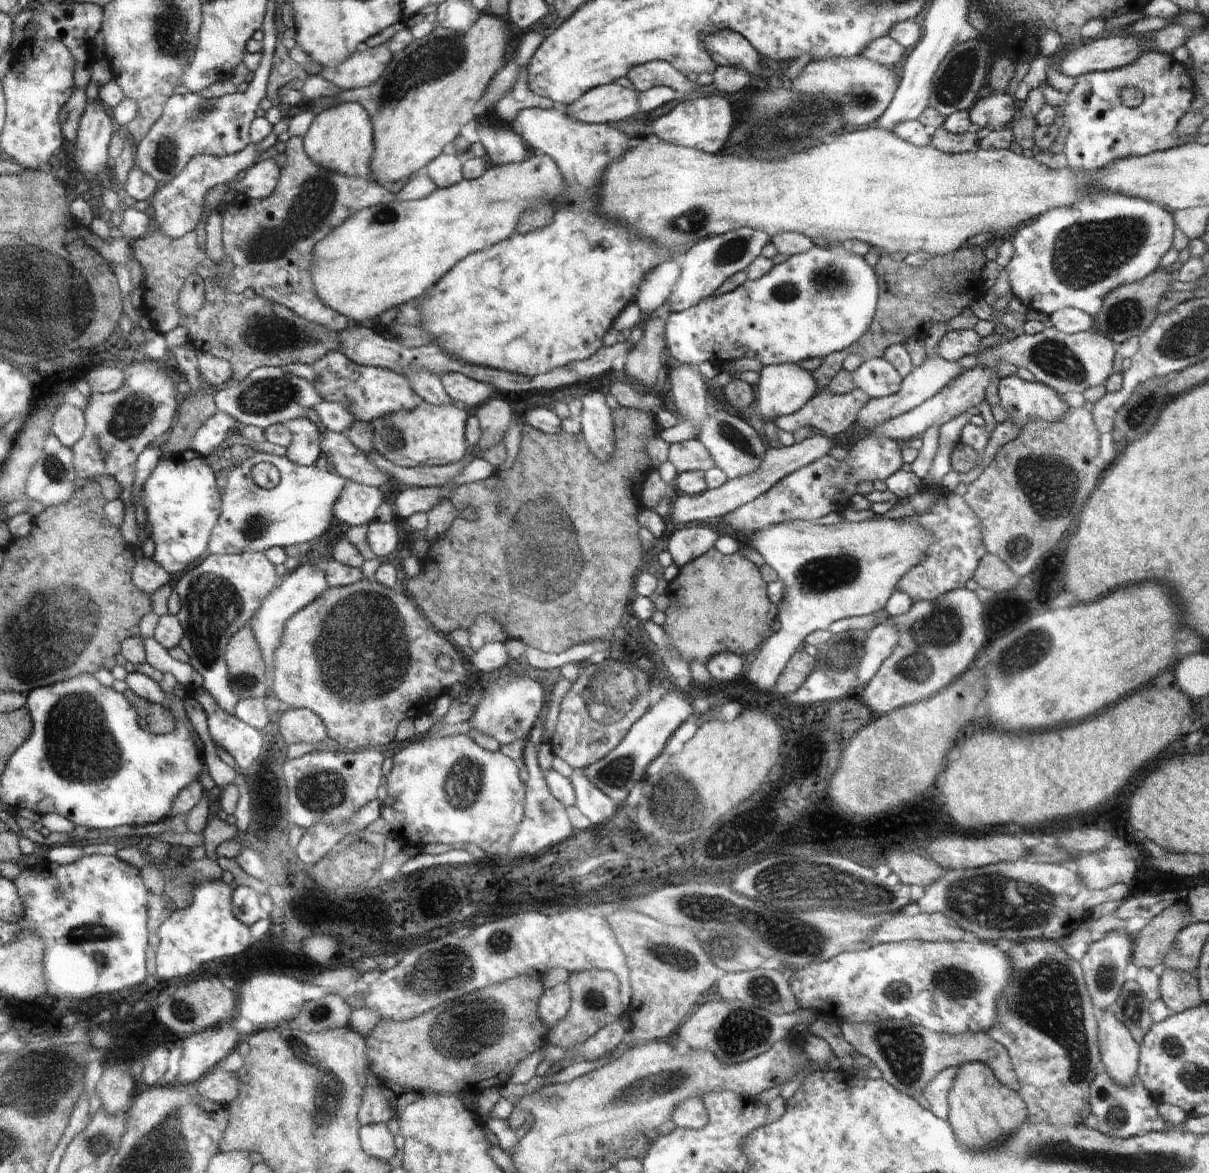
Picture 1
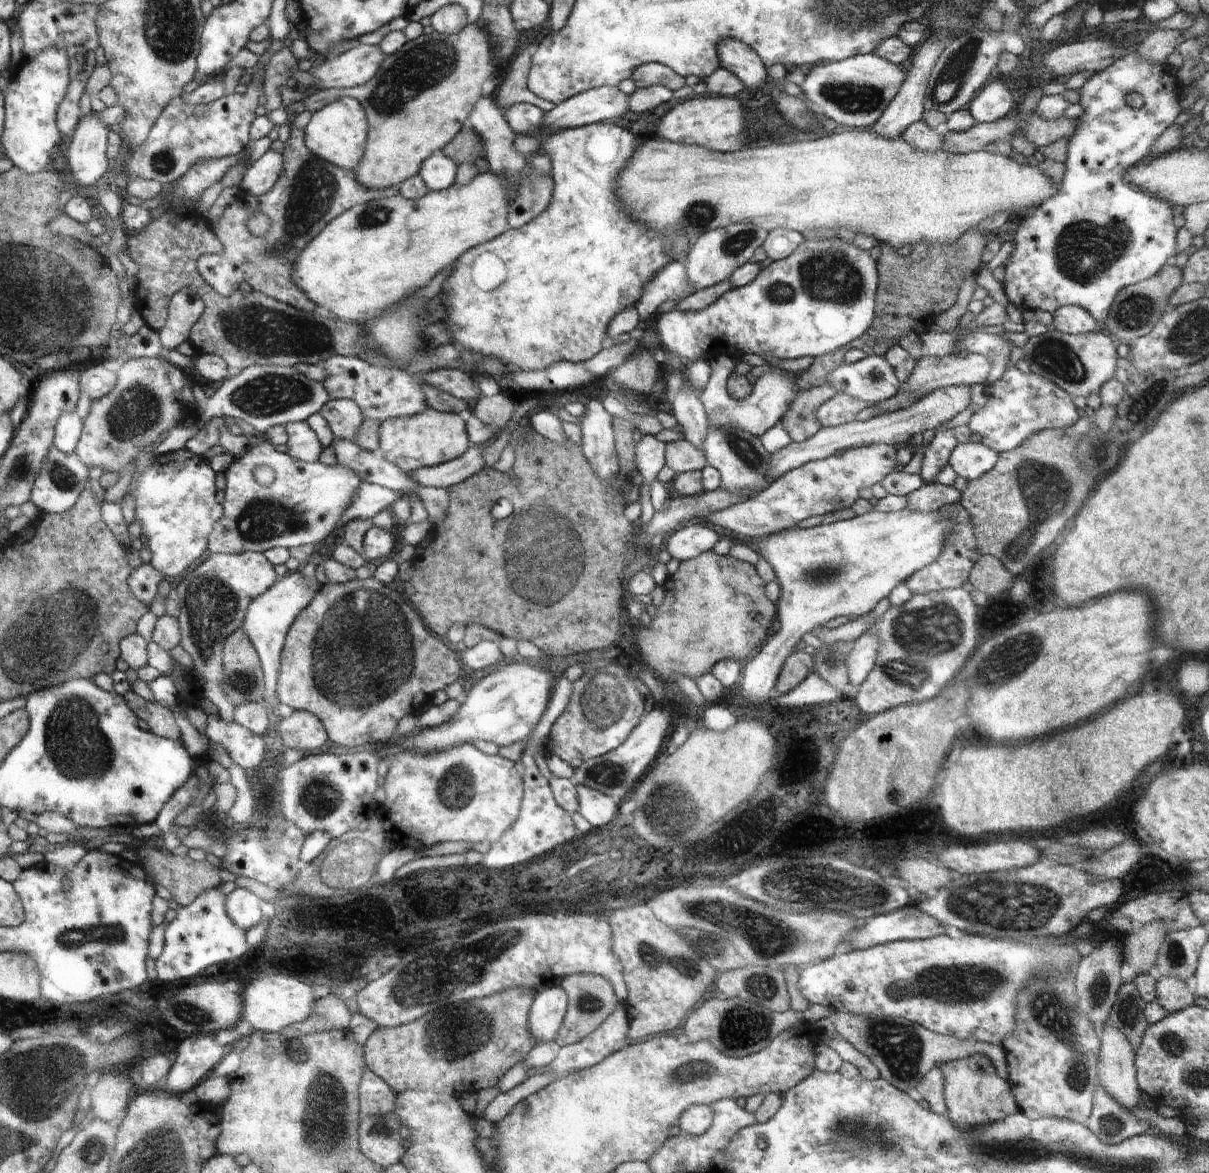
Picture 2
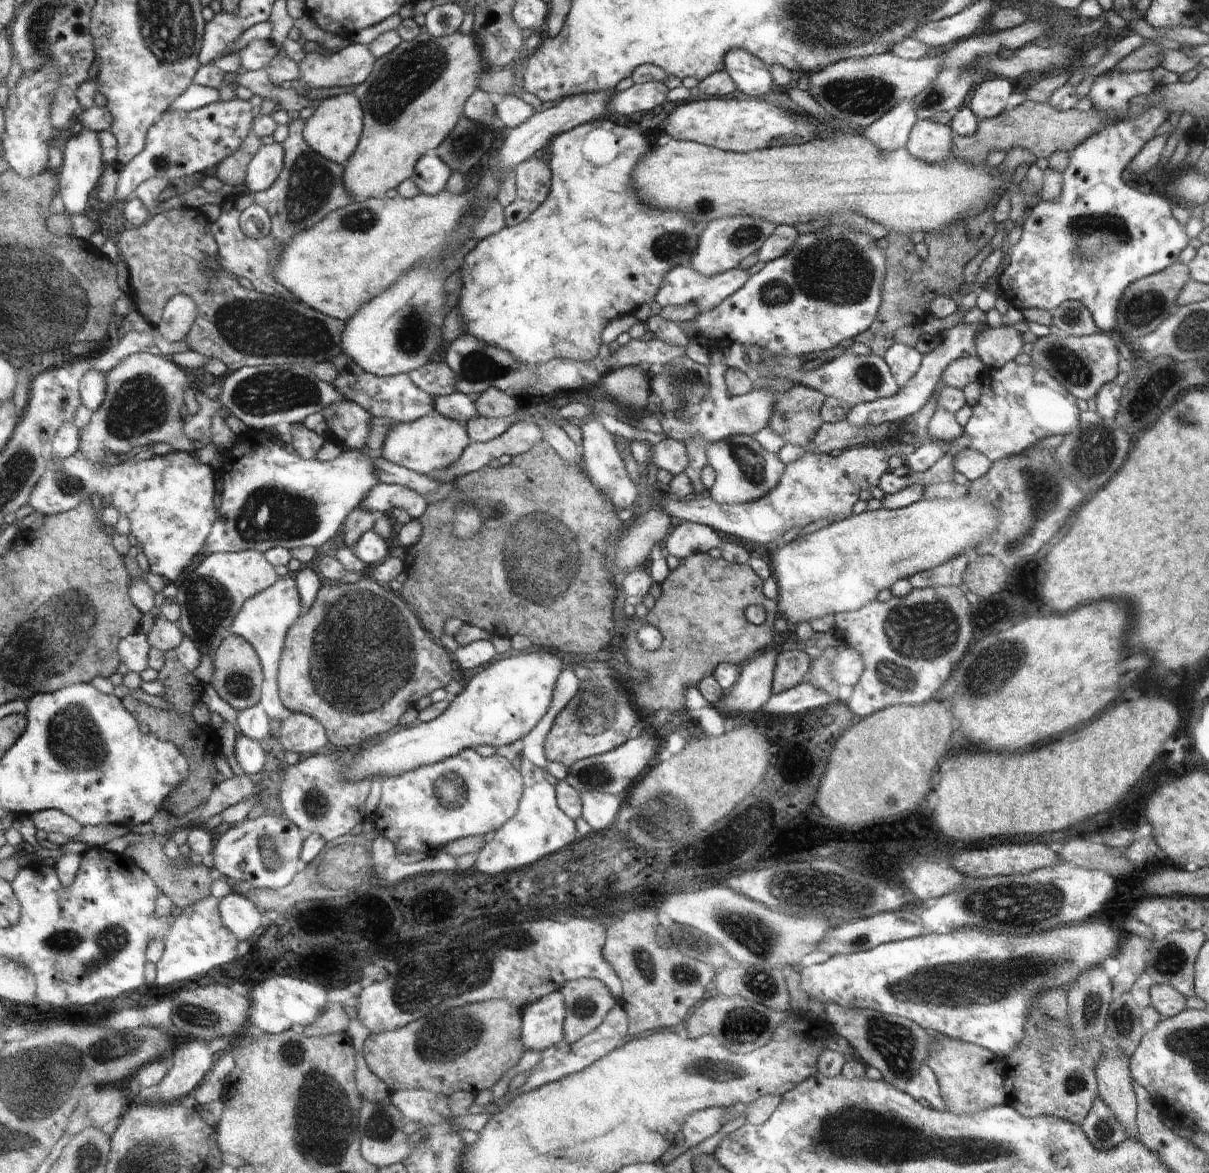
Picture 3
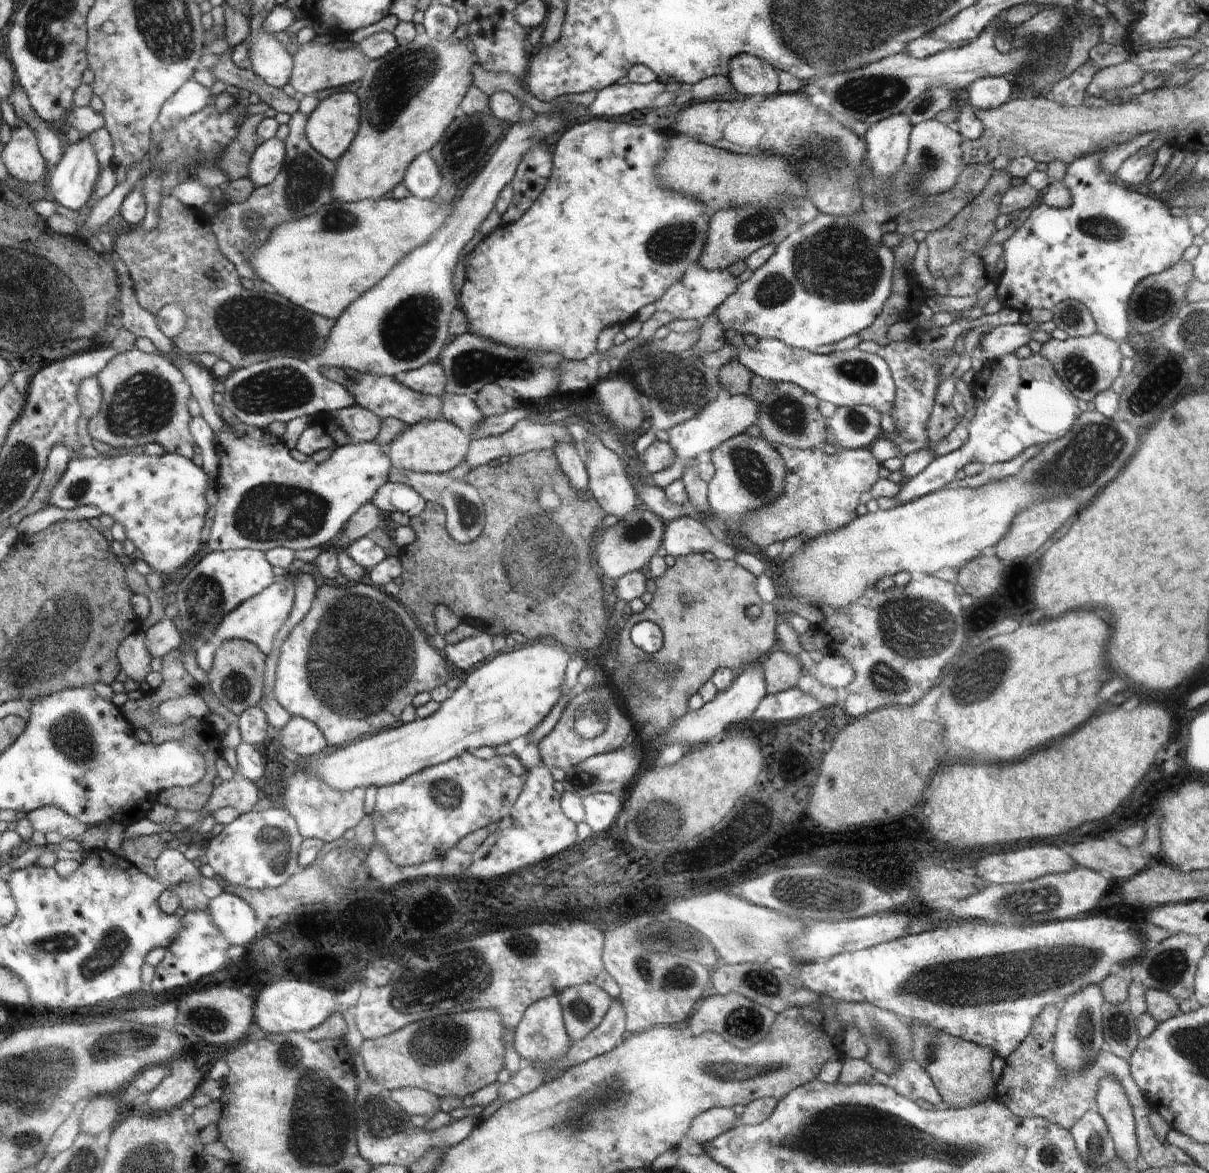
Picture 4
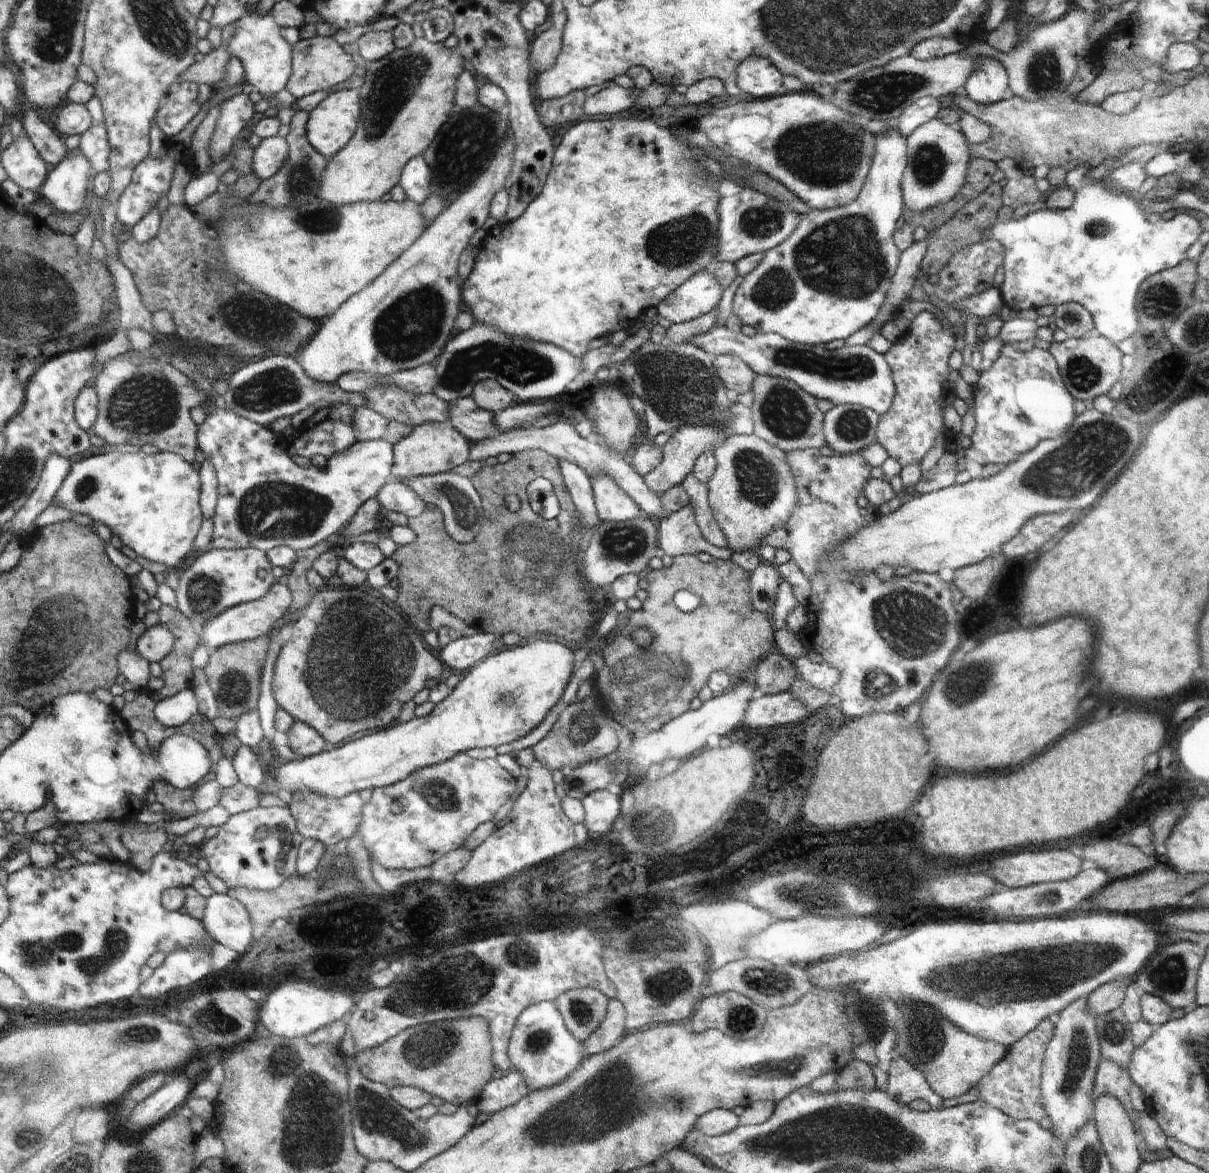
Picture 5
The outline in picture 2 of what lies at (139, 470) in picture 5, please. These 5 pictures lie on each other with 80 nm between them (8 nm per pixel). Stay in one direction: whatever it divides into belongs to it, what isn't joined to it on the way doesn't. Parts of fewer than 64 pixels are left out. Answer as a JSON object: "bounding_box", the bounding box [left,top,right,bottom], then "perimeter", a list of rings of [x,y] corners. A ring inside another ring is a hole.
{"bounding_box":[30,446,223,578],"perimeter":[[[54,446],[49,448],[49,454],[45,456],[40,471],[33,480],[33,488],[30,491],[30,500],[43,510],[42,512],[61,513],[74,506],[81,492],[88,487],[88,467],[80,457],[74,453],[63,453]],[[186,448],[158,455],[137,480],[134,495],[136,497],[135,514],[142,524],[142,534],[148,539],[147,544],[152,552],[151,565],[167,578],[180,576],[196,558],[200,558],[209,546],[209,536],[213,532],[222,514],[223,504],[216,500],[214,470],[206,464],[198,453]]]}

